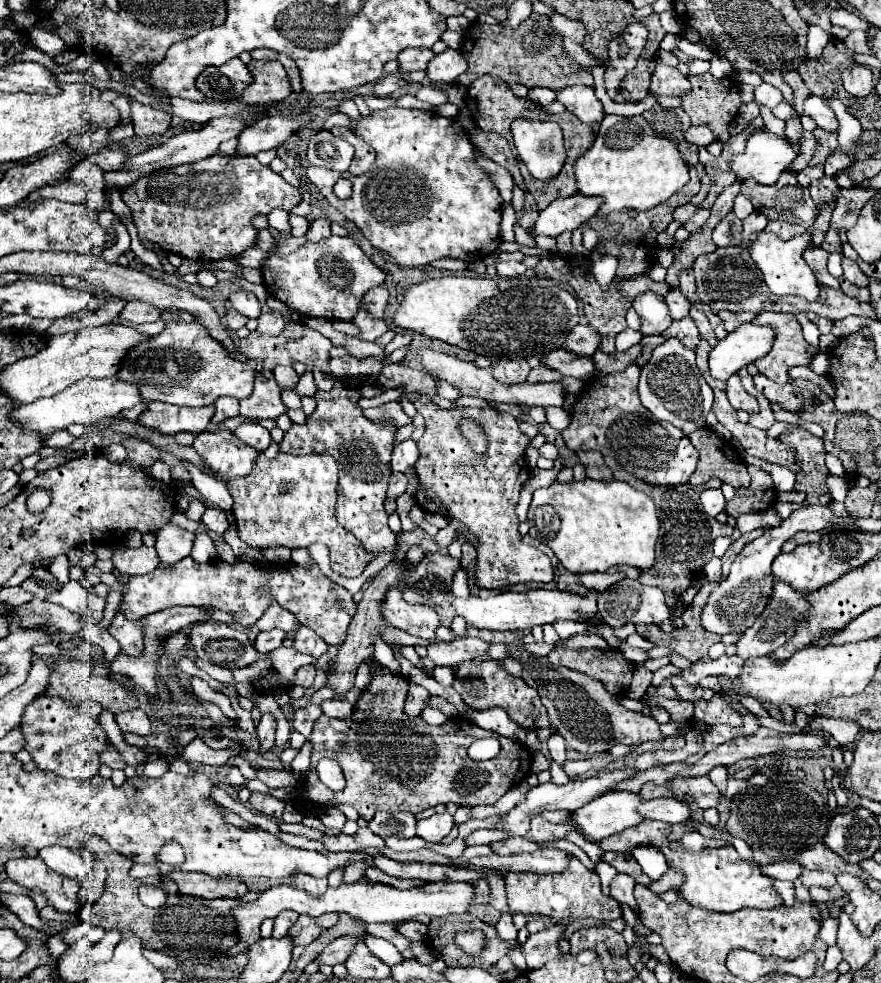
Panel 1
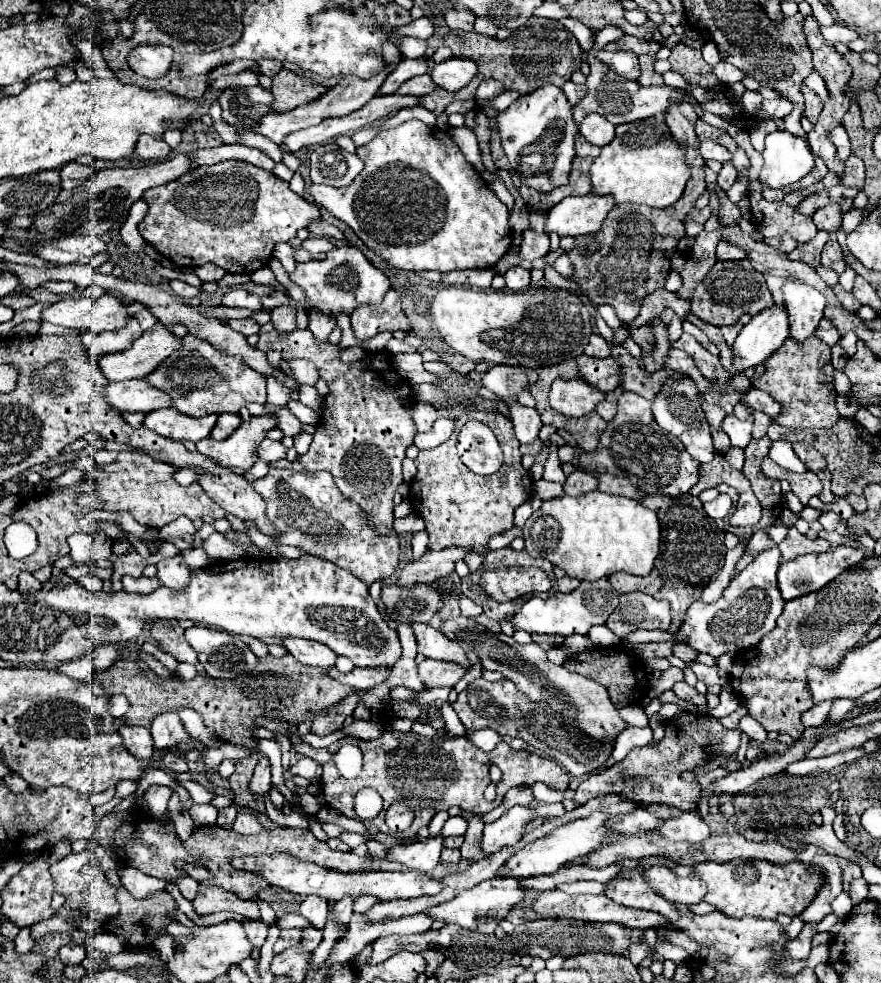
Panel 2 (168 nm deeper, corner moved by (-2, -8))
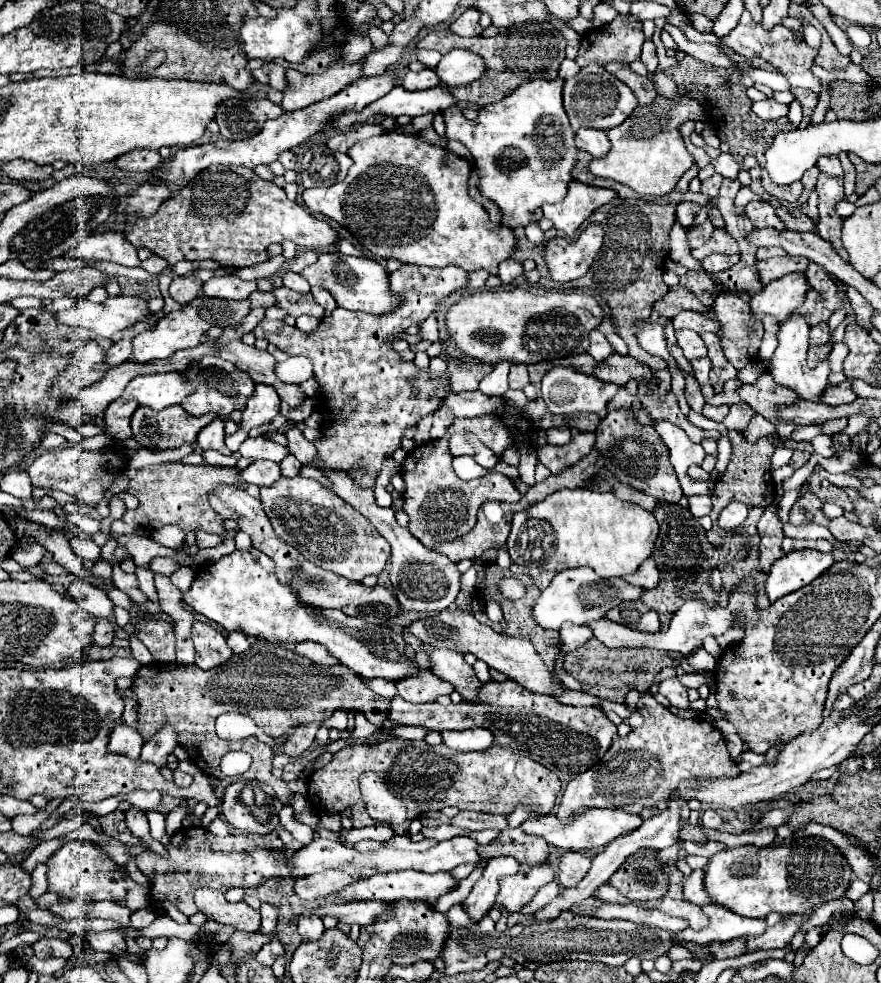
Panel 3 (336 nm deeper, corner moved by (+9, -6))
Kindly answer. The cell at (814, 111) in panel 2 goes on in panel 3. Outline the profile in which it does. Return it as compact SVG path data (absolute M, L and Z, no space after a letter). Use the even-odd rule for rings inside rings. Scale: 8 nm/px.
M798 89L798 91L792 91L796 95L796 99L802 103L802 109L804 109L804 119L800 123L800 127L806 127L810 123L810 117L812 117L812 111L818 103L818 95L814 95L812 91L806 91L806 89Z

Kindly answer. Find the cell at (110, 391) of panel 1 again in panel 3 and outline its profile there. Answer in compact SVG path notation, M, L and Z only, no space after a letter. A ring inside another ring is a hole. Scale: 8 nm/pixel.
M158 373L132 379L122 397L136 397L140 405L160 411L182 403L190 393L194 393L194 387L180 373Z

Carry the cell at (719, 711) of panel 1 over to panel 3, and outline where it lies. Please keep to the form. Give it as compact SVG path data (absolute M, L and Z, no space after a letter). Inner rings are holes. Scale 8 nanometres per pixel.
M640 693L644 703L640 709L644 725L630 731L626 737L616 737L602 757L602 763L574 777L560 801L556 815L566 819L582 807L598 809L624 809L626 813L642 813L646 807L656 807L670 797L670 791L682 779L712 779L712 777L738 777L740 769L730 759L722 733L704 719L682 719L670 713L660 703L650 703L650 693Z

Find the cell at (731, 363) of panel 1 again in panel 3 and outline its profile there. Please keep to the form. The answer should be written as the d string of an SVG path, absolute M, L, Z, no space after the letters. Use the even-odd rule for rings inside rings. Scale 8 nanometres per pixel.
M788 273L776 281L770 281L760 293L756 293L750 307L758 319L768 313L778 321L786 321L788 315L804 303L808 291L810 285L806 281L806 273Z

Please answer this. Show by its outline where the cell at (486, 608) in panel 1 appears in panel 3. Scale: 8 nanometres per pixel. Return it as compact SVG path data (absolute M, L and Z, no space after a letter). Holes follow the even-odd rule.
M588 567L564 569L564 571L554 575L552 583L542 591L542 595L536 601L532 611L534 611L534 619L542 627L558 631L560 625L566 623L566 621L576 623L576 625L586 625L590 621L602 619L618 603L622 603L622 601L636 601L636 599L642 597L642 593L644 593L644 589L634 587L630 583L624 583L620 577L610 577L610 579L598 577Z

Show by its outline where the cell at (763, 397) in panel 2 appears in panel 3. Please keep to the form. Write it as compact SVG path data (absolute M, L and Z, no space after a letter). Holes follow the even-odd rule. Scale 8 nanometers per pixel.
M740 403L740 405L732 405L730 407L730 413L726 415L726 419L722 421L726 429L736 429L738 433L744 433L746 427L748 427L748 421L756 415L756 411L746 405L746 403Z

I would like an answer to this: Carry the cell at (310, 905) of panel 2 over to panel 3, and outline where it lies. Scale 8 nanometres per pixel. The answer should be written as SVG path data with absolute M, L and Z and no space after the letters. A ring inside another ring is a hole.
M300 917L298 921L298 933L304 941L316 941L324 933L324 925L320 917Z

